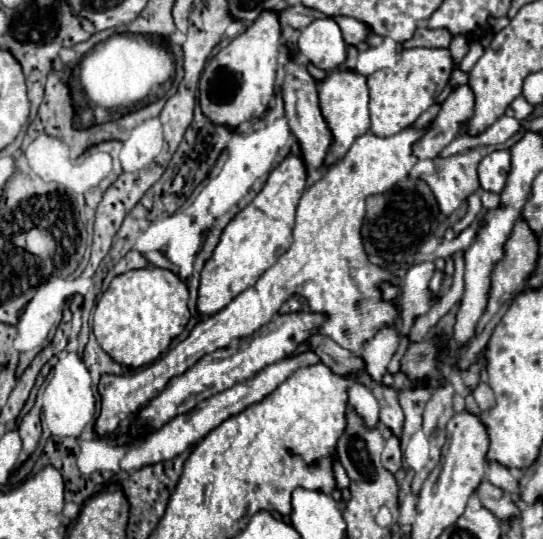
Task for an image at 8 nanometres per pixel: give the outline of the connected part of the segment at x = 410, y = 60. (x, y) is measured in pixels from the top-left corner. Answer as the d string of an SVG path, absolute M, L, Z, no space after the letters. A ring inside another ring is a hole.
M412 48L402 50L400 60L394 68L384 68L370 74L368 90L370 90L370 132L374 136L386 138L398 134L408 128L424 110L428 110L436 98L442 94L452 74L452 56L448 50L438 48Z

